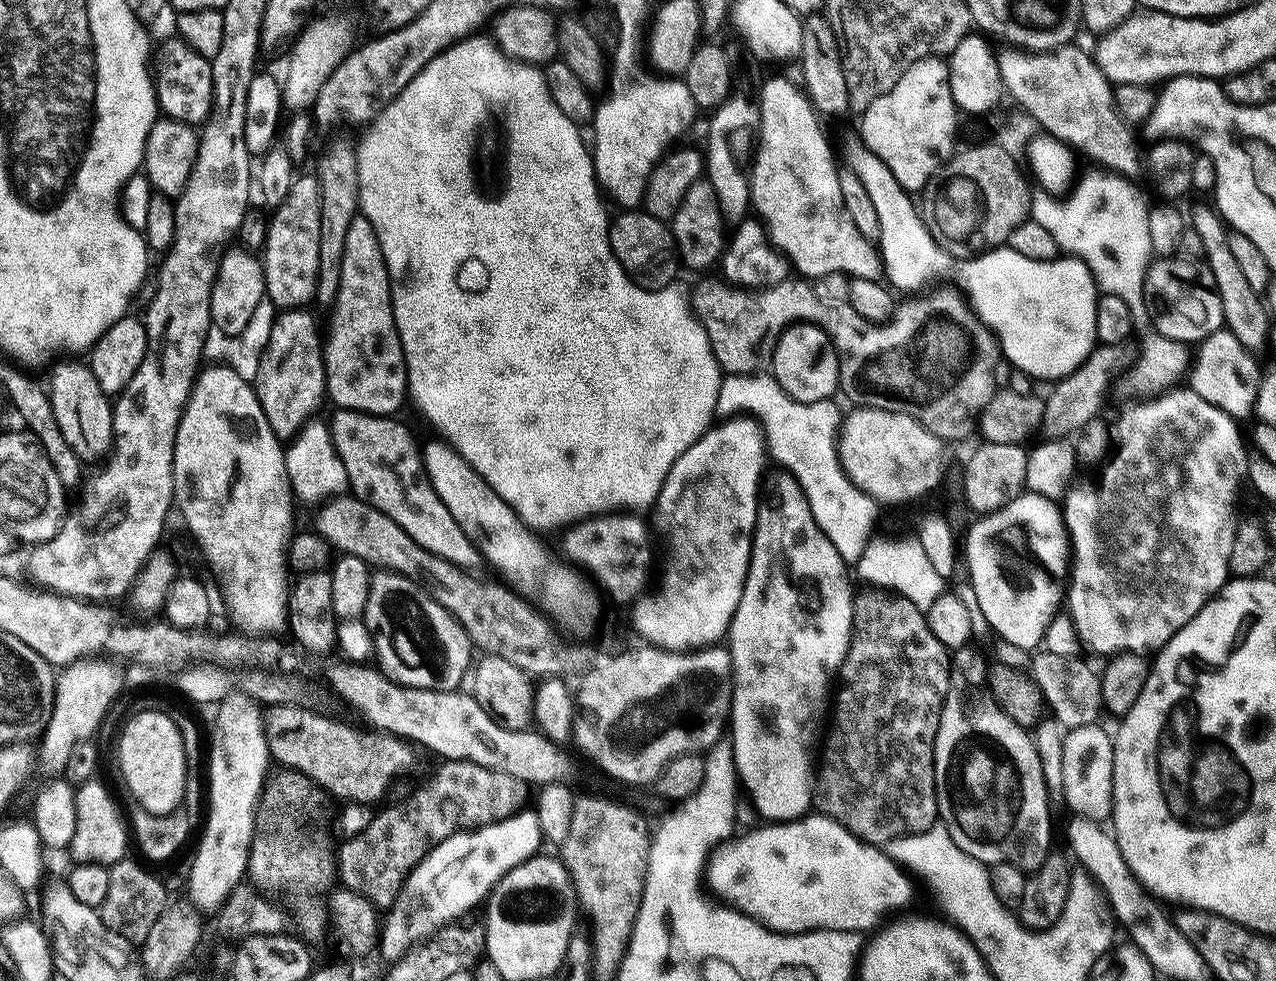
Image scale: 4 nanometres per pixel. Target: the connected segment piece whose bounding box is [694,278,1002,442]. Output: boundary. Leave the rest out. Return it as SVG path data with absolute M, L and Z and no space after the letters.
M789 278L777 284L756 286L751 290L727 282L715 284L708 280L694 292L694 304L708 331L712 348L716 351L716 360L725 373L752 374L763 369L760 367L763 364L765 367L771 361L778 338L788 327L801 322L817 324L836 348L836 354L840 357L839 387L842 392L844 388L845 394L853 400L853 405L885 408L913 416L919 424L926 426L926 430L944 442L964 440L974 432L974 421L998 390L996 367L1002 364L1000 342L996 332L980 321L975 308L961 289L961 293L956 288L936 288L933 292L927 292L920 294L925 296L905 299L908 300L905 304L897 303L890 319L877 324L862 318L858 310L850 312L850 302L822 302L811 283L804 278Z

